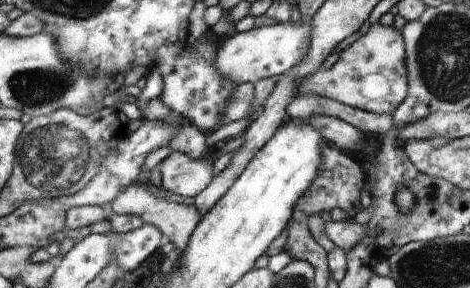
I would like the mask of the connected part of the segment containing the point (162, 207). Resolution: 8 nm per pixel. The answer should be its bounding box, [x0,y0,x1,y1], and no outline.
[111,181,202,259]

